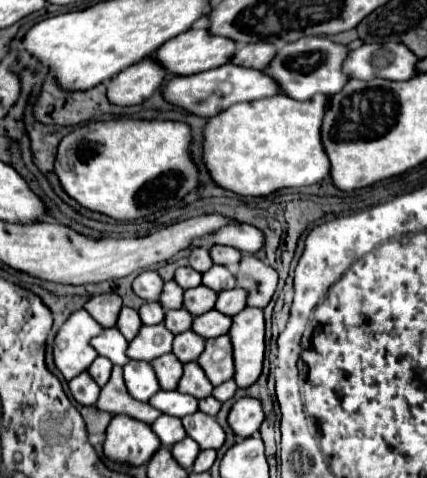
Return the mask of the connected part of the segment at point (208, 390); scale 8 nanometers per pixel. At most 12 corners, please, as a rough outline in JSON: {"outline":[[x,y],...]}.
{"outline":[[196,362],[184,364],[178,392],[194,398],[212,394],[212,386]]}

